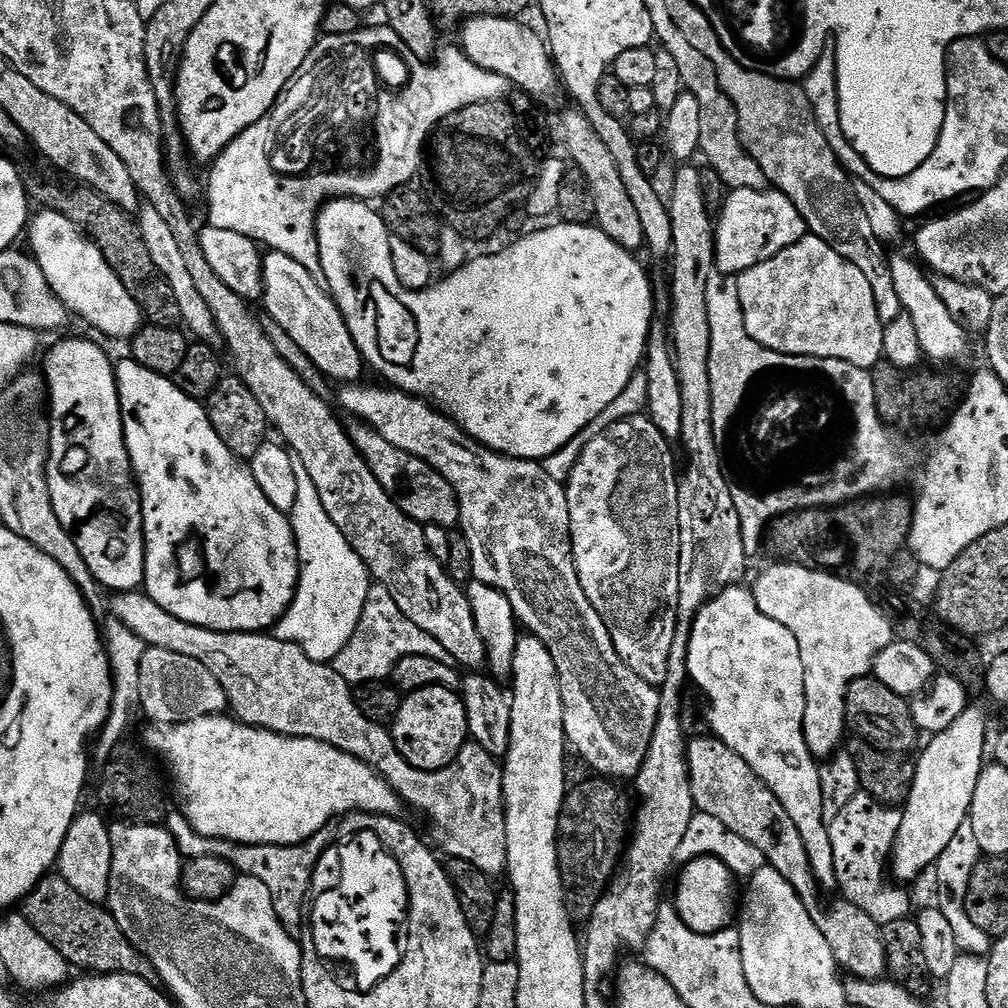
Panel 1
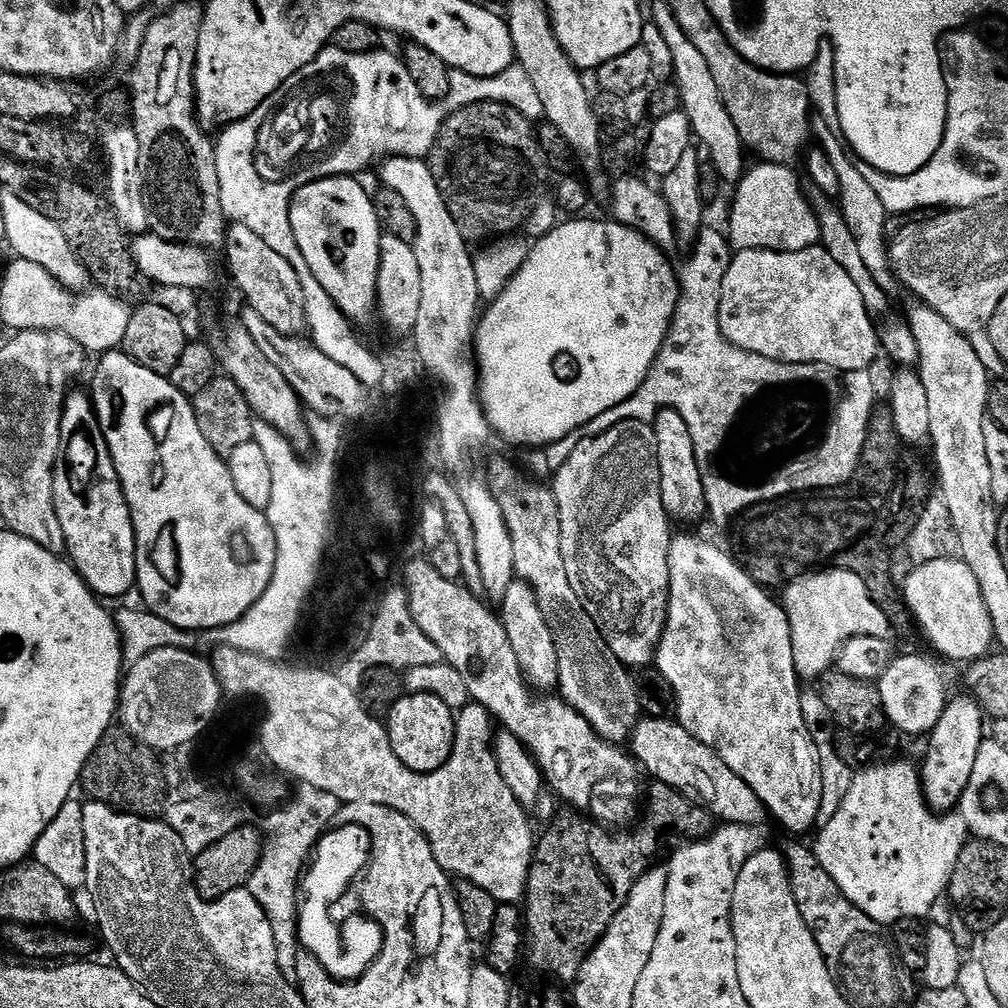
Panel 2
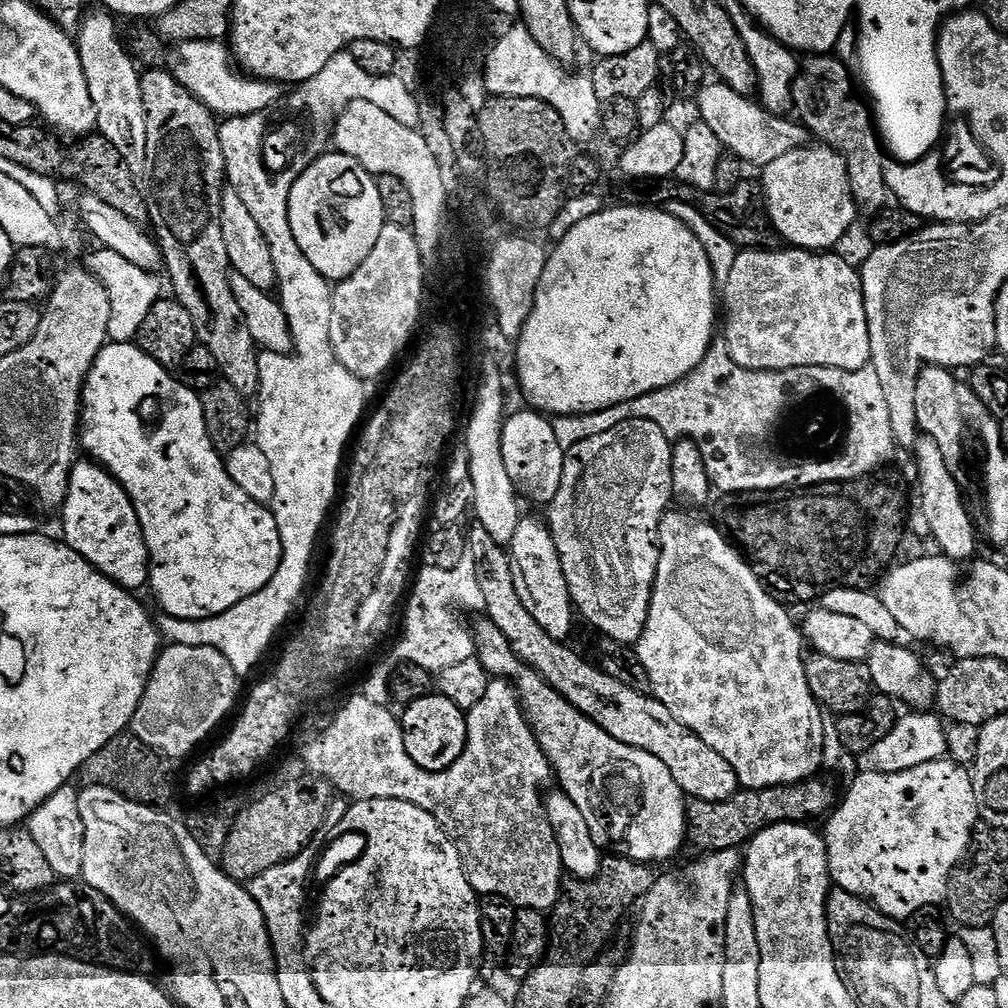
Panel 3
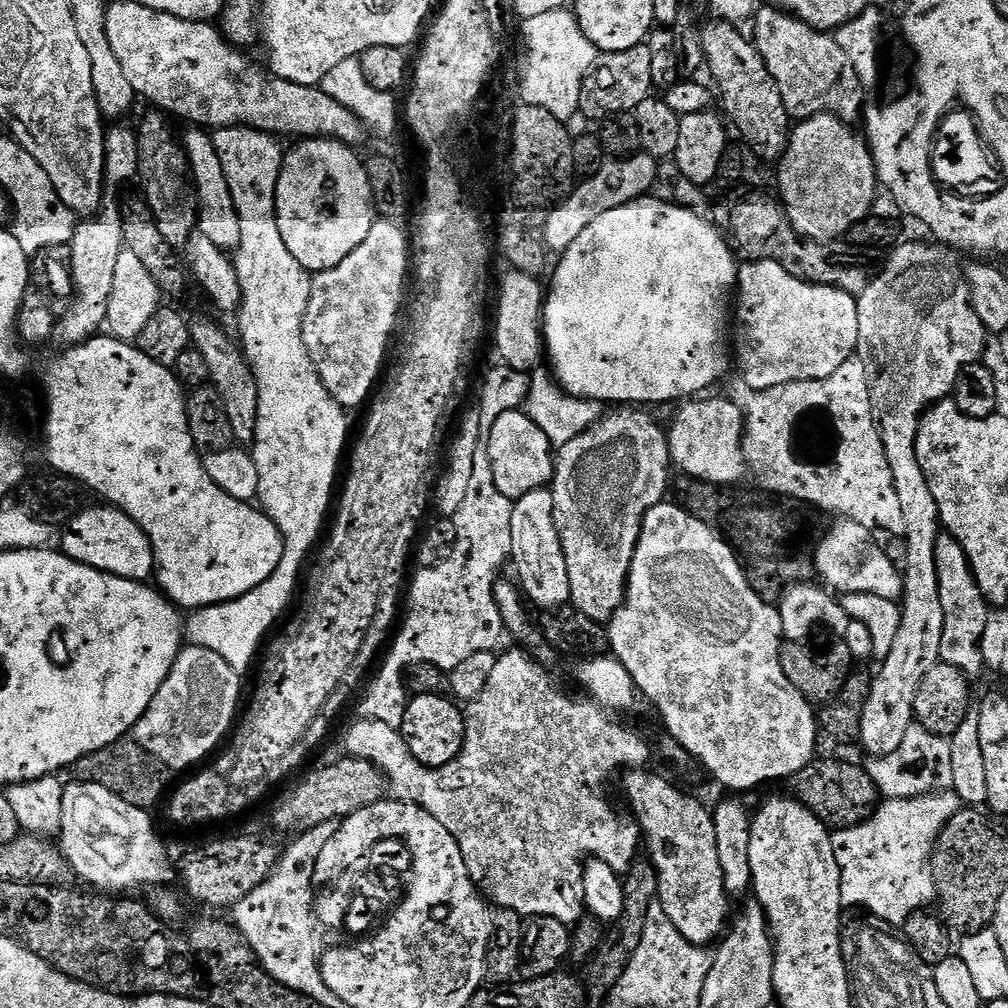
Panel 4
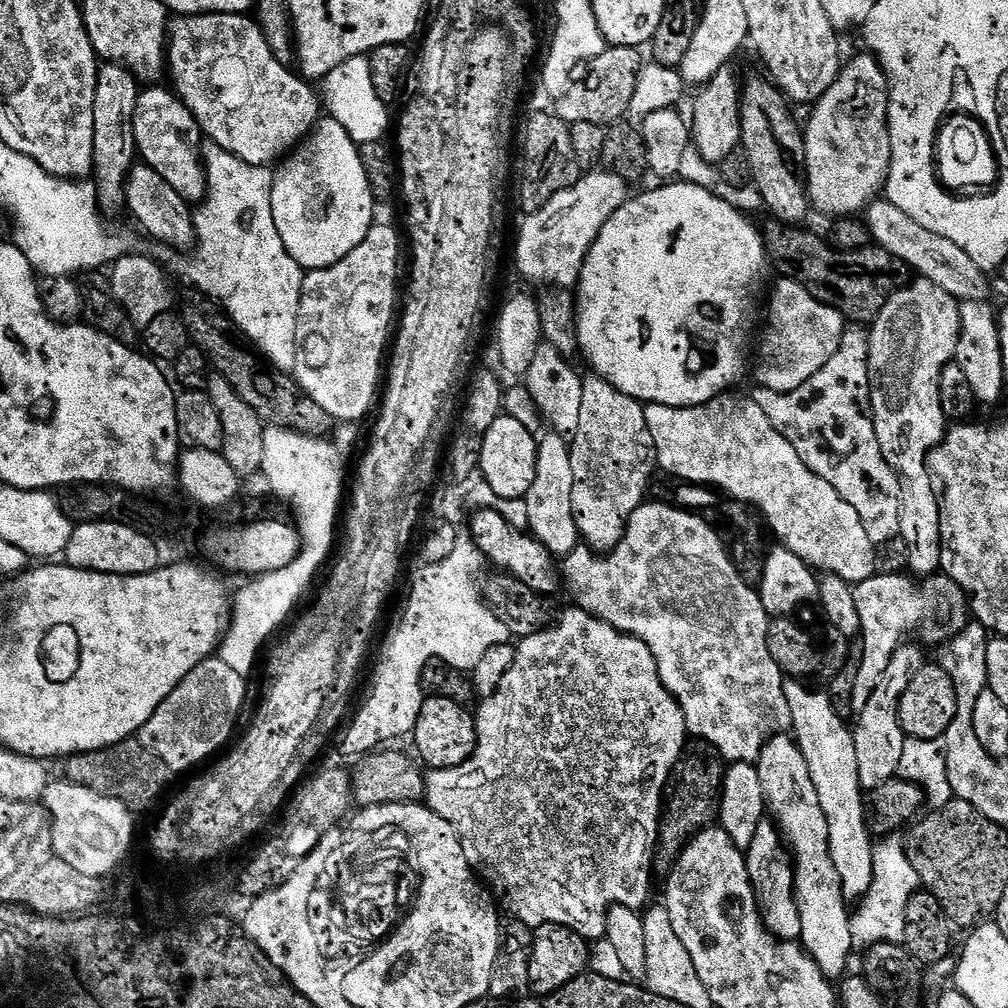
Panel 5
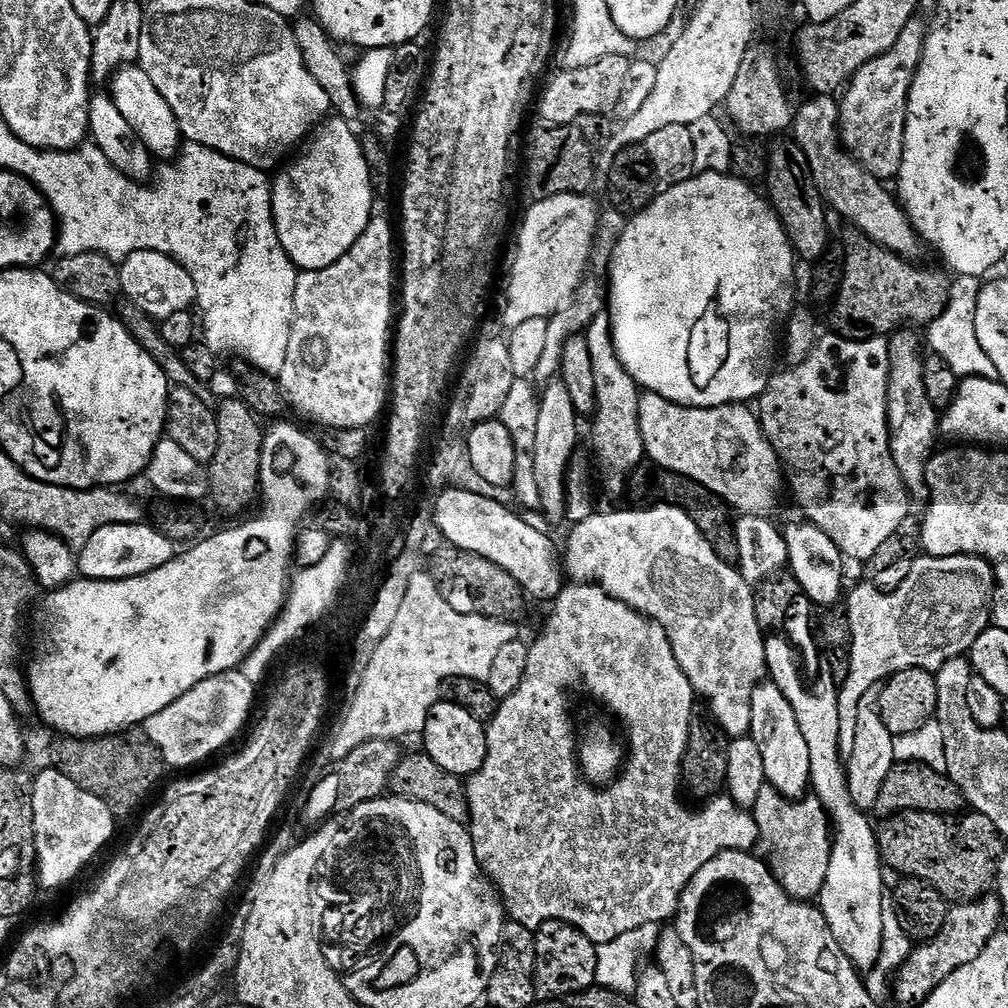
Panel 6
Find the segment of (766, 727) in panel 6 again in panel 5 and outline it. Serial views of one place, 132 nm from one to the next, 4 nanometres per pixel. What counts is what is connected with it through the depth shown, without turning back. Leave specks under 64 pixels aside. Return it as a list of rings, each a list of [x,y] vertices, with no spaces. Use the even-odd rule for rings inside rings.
[[[791,735],[775,736],[772,740],[766,742],[764,749],[760,751],[760,758],[755,763],[758,770],[758,778],[762,778],[762,790],[764,791],[764,802],[767,811],[770,813],[771,819],[774,821],[777,828],[780,830],[780,835],[794,861],[794,871],[796,874],[796,901],[798,902],[798,914],[802,918],[802,934],[800,935],[799,943],[802,945],[805,952],[814,958],[814,962],[819,968],[824,971],[825,976],[829,978],[840,978],[849,971],[848,955],[854,952],[852,946],[852,921],[850,919],[850,908],[846,903],[846,897],[840,879],[838,878],[838,870],[834,870],[834,858],[830,858],[830,830],[826,822],[826,814],[822,814],[822,802],[818,802],[818,790],[814,790],[814,778],[810,778],[810,766],[806,762],[806,758],[802,758],[802,750],[796,745],[795,739]]]

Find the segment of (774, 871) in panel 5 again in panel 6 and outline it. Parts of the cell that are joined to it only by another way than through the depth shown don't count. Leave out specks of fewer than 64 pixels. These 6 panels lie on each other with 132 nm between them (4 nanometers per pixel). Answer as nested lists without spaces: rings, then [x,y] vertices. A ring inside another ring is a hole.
[[[766,786],[758,794],[750,811],[752,820],[756,824],[756,836],[759,843],[761,840],[765,850],[772,855],[770,869],[784,893],[794,900],[815,901],[826,882],[826,870],[830,870],[830,850],[832,849],[832,825],[822,802],[812,794],[805,795],[803,800],[787,800],[785,796]]]

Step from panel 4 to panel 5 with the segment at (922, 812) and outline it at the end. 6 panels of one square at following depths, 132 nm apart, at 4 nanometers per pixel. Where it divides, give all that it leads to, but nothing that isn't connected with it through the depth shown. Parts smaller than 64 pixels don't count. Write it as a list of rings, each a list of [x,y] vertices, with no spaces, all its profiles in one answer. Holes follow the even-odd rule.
[[[893,834],[881,839],[872,849],[874,854],[874,870],[870,890],[859,901],[860,909],[851,913],[852,946],[856,950],[867,950],[875,944],[900,944],[904,938],[906,918],[906,902],[915,892],[921,891],[922,885],[914,866],[910,866],[910,858],[906,844],[899,835]]]

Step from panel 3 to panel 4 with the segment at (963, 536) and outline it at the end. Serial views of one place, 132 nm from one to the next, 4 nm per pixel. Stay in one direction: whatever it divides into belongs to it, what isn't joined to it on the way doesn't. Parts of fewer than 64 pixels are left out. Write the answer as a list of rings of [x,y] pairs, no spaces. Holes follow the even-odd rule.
[[[942,534],[936,543],[936,565],[938,566],[938,594],[942,594],[942,650],[940,659],[945,664],[962,670],[965,676],[975,678],[986,672],[982,654],[982,634],[988,625],[990,605],[972,573],[966,550],[953,537]]]

